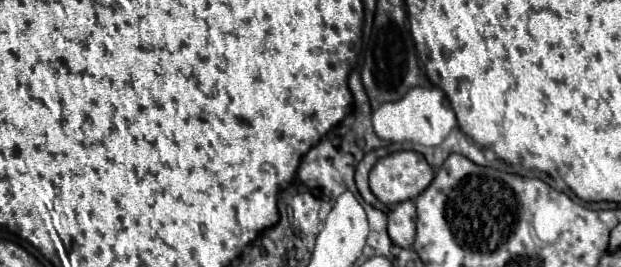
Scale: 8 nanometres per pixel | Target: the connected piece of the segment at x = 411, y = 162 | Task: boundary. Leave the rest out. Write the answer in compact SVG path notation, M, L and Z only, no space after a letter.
M394 152L380 158L370 170L370 190L374 196L390 204L414 200L432 182L434 172L418 152Z

